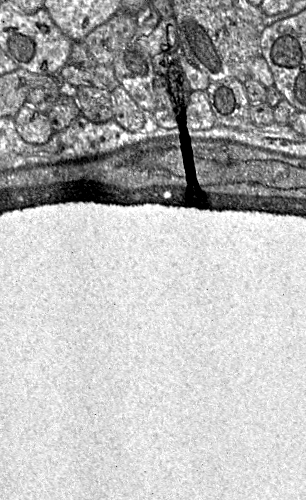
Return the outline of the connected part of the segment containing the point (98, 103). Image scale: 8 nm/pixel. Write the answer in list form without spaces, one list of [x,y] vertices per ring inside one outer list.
[[[95,86],[71,89],[81,114],[94,123],[105,123],[114,118],[114,102],[109,90]]]

